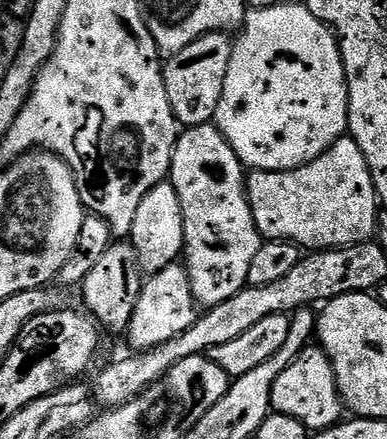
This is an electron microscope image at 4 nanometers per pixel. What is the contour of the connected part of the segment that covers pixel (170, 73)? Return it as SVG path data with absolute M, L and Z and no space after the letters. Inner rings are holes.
M210 32L185 46L176 56L163 65L165 94L169 94L169 106L183 128L210 124L221 102L221 90L225 90L225 74L229 74L229 58L233 58L235 45L225 32Z

